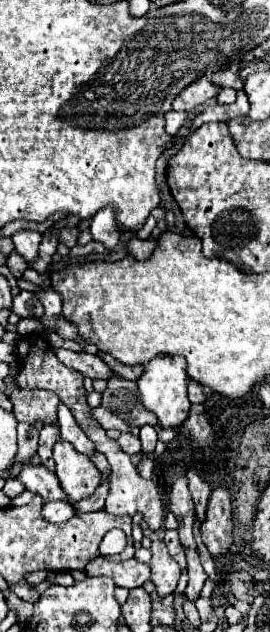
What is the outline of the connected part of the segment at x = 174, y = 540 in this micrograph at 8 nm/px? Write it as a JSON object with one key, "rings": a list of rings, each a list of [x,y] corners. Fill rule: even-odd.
{"rings":[[[166,530],[164,544],[168,546],[170,556],[180,564],[180,568],[186,568],[186,556],[184,556],[184,548],[182,548],[180,538],[178,538],[178,530]]]}

